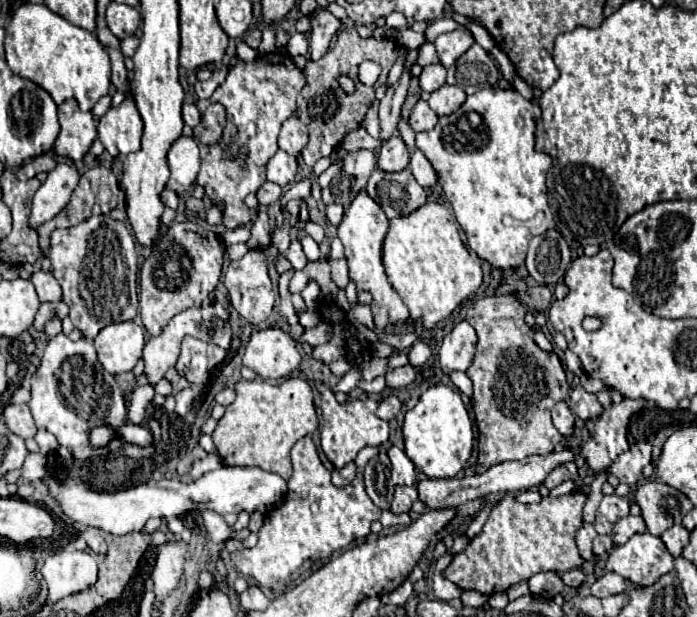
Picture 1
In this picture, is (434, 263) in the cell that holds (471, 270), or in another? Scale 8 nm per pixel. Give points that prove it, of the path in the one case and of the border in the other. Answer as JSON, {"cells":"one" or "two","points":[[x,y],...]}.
{"cells":"one","points":[[469,268],[446,276],[437,273]]}

